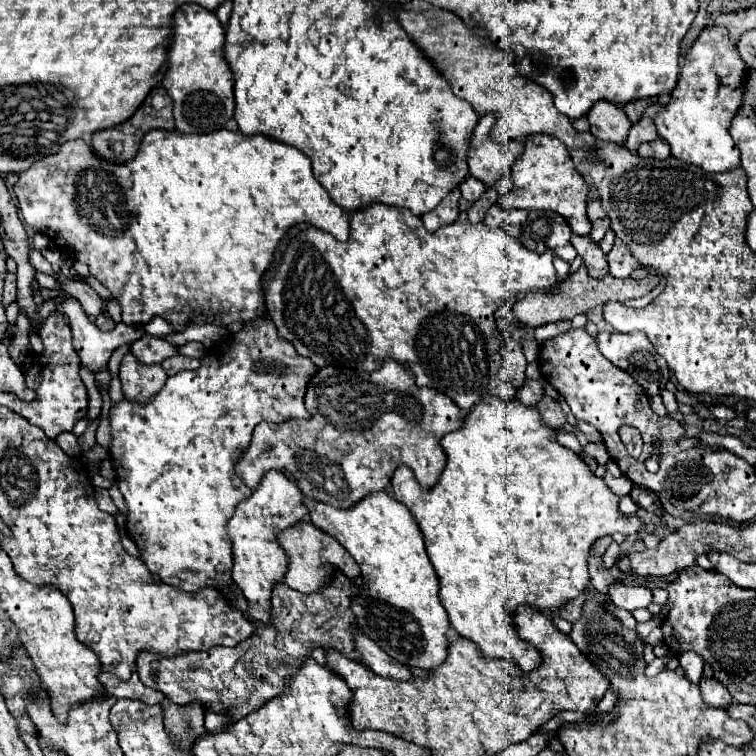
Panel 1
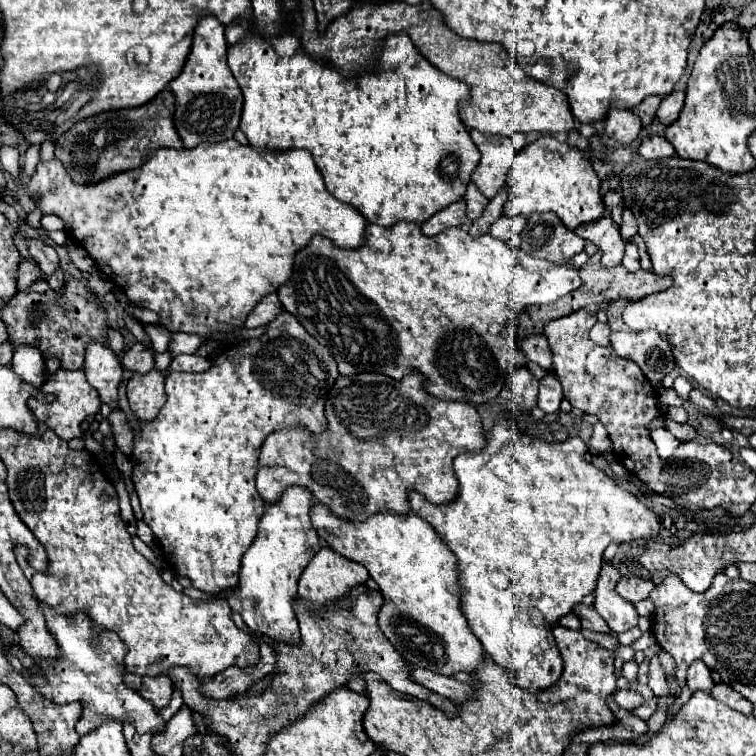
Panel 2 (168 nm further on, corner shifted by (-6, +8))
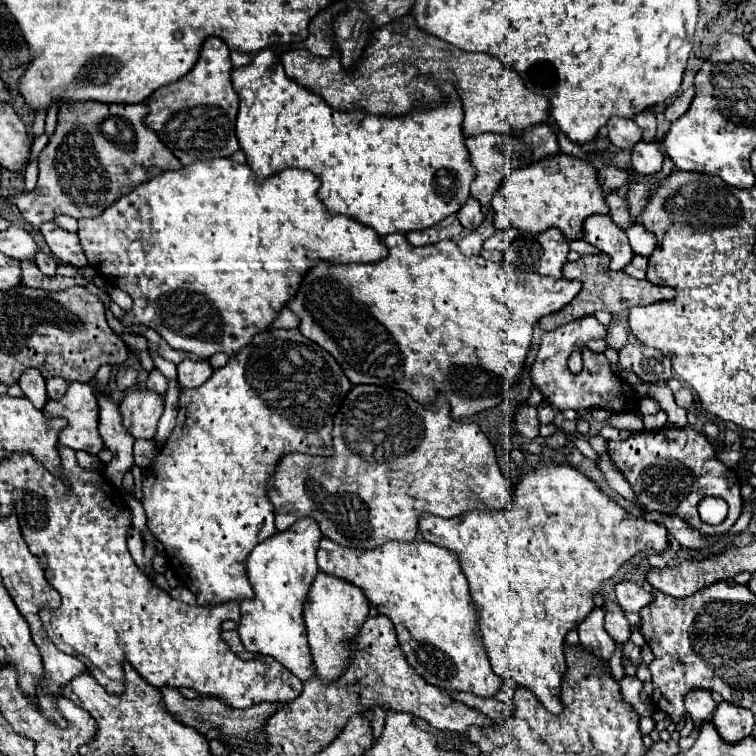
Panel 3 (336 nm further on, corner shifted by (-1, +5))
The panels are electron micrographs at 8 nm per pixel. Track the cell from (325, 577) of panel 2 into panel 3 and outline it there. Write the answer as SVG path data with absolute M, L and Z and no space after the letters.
M321 571L317 573L305 603L305 623L307 623L309 647L313 653L317 677L323 677L323 681L333 683L341 677L345 667L351 665L351 655L355 651L349 649L349 645L353 643L361 625L365 623L367 613L369 613L369 601L359 587L343 579L331 577L327 573Z

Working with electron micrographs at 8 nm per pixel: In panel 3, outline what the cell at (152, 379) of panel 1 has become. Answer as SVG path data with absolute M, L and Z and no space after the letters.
M129 391L119 405L123 427L135 439L153 439L163 415L163 399L153 391Z

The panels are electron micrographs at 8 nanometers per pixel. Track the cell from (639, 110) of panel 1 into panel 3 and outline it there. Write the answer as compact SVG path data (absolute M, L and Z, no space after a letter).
M645 111L645 113L639 113L635 117L635 123L641 127L643 131L643 141L645 143L651 143L655 139L655 115L651 111Z

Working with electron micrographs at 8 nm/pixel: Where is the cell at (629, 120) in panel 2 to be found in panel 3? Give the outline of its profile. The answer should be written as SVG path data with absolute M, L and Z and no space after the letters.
M613 117L607 123L609 129L609 141L619 149L633 149L641 141L641 129L635 125L633 119L621 119Z

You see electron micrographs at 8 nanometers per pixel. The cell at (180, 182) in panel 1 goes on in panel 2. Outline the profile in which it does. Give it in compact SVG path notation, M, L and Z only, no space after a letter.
M228 138L222 142L210 142L206 146L196 146L196 148L182 148L182 150L166 150L162 146L162 150L156 150L154 156L142 164L142 168L126 170L122 174L114 174L114 178L104 178L102 182L92 182L82 186L70 180L68 170L62 166L62 162L58 162L58 158L40 160L34 176L28 182L28 192L42 214L54 214L64 220L64 230L68 232L68 236L88 252L98 272L104 274L110 282L114 282L130 298L132 304L160 314L160 324L170 330L200 334L200 336L206 336L210 332L230 332L236 326L244 326L250 310L258 304L258 300L268 292L276 292L290 278L294 254L300 248L304 248L314 234L322 234L330 238L340 248L358 248L364 242L364 228L368 224L368 220L358 210L354 210L354 206L342 204L326 190L322 174L316 168L312 154L308 150L292 148L292 150L268 152L268 150L256 150L250 144L240 144L234 138Z

